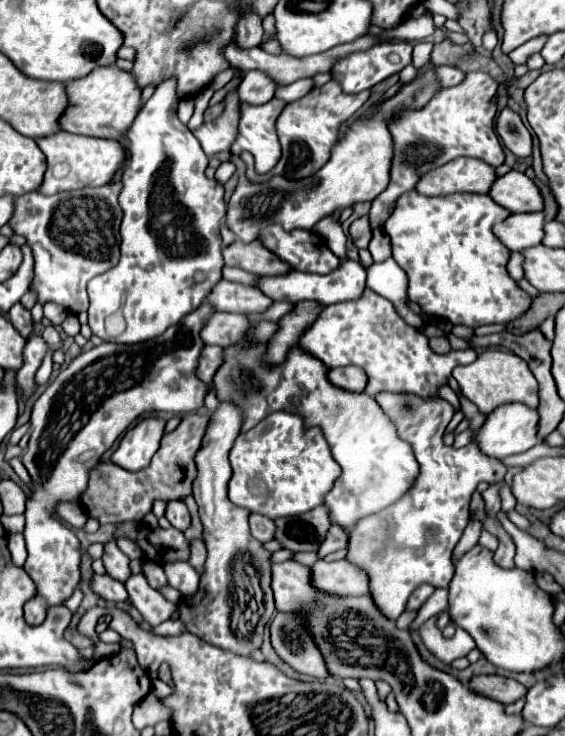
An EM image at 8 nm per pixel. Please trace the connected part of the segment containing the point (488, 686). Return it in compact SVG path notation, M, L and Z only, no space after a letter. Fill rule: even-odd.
M478 675L478 677L472 677L468 685L476 693L496 699L504 705L510 705L510 703L526 697L526 693L528 693L528 689L522 683L518 683L516 679L510 679L510 677L502 677L502 675Z

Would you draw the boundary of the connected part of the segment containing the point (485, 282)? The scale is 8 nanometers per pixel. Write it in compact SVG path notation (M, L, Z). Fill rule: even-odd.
M418 191L404 193L386 221L384 231L392 241L394 261L408 277L408 299L418 303L430 317L442 317L454 325L468 325L472 329L492 323L510 323L522 317L522 313L530 309L532 297L508 275L506 265L510 249L506 249L506 245L502 245L502 241L492 233L494 225L506 217L510 217L510 211L488 195L458 193L454 197L426 197Z

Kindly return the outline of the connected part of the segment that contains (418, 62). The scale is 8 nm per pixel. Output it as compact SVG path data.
M416 43L414 45L414 53L412 53L412 63L414 67L422 67L428 59L430 59L430 53L432 53L432 43Z

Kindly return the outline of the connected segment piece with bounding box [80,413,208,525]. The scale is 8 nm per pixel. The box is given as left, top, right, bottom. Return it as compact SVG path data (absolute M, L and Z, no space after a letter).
M190 413L182 417L182 423L176 431L164 435L158 453L152 457L152 463L138 471L130 473L120 469L112 461L102 461L92 473L88 481L88 489L82 495L82 505L86 507L90 517L96 517L102 525L106 523L124 523L124 521L142 521L144 515L152 509L152 501L156 499L184 499L192 493L192 481L196 477L194 455L200 449L202 435L208 425L208 415Z

